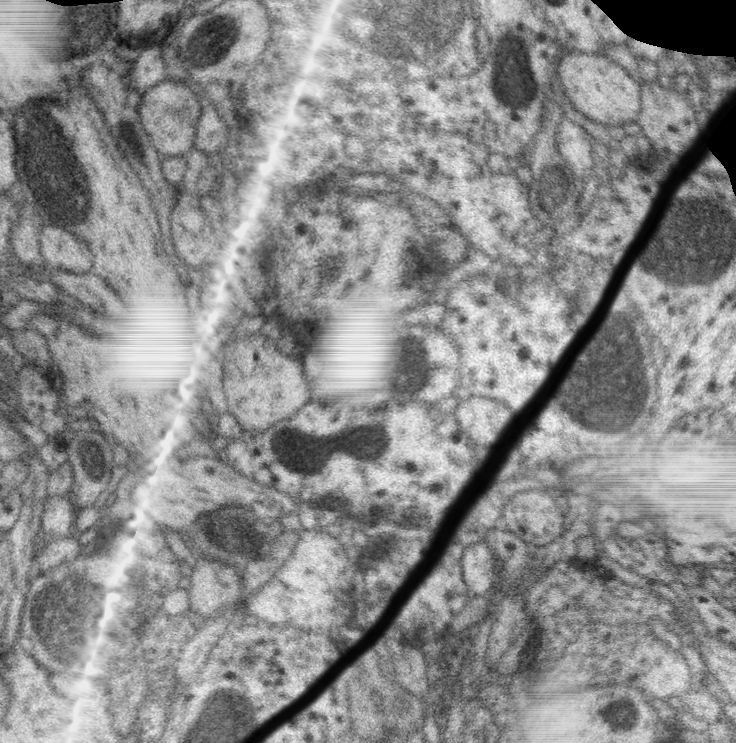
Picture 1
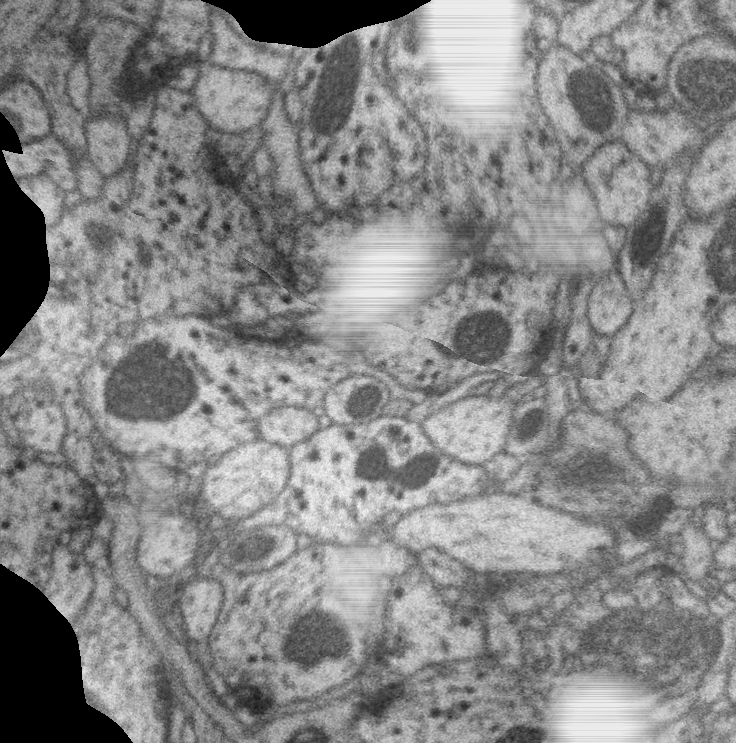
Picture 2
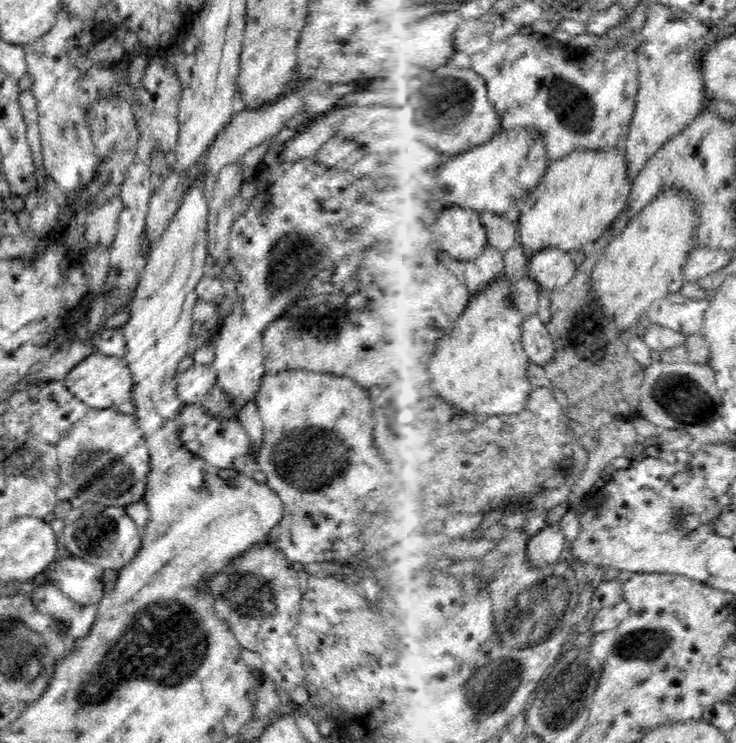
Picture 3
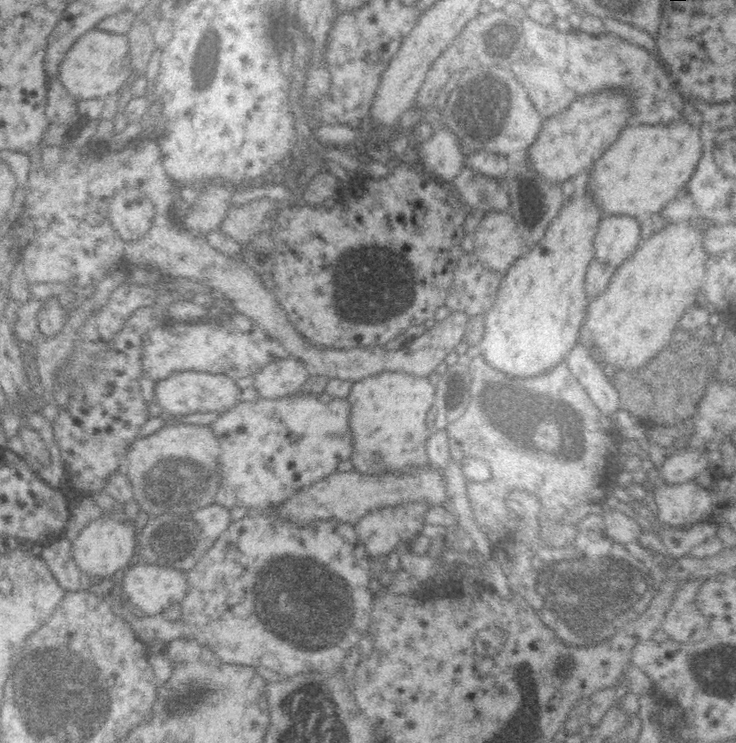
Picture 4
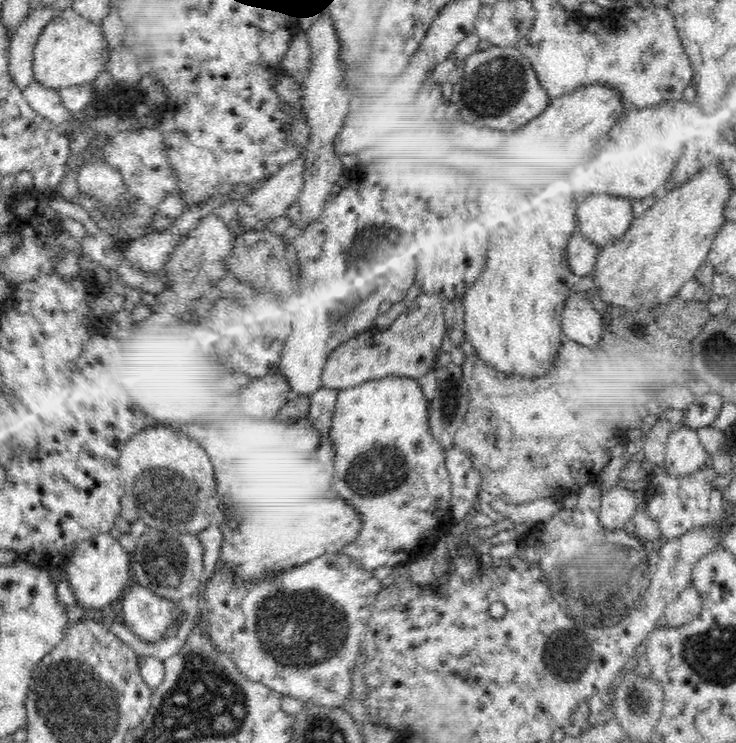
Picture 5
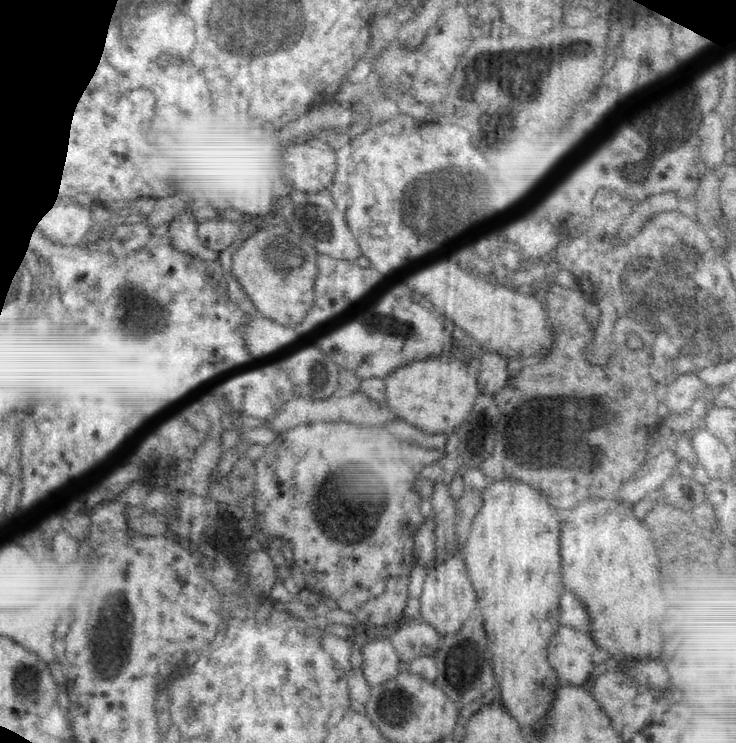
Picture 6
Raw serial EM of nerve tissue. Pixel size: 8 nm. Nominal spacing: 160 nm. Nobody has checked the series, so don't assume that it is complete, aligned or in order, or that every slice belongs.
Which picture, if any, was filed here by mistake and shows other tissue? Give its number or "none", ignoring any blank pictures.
none

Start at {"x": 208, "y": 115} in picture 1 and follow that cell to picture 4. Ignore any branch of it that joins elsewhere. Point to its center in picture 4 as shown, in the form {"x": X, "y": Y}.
{"x": 441, "y": 159}

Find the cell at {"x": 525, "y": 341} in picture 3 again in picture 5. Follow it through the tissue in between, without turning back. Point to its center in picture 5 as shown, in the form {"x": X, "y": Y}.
{"x": 580, "y": 323}

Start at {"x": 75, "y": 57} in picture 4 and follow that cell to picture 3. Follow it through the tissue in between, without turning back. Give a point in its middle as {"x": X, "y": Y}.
{"x": 27, "y": 6}

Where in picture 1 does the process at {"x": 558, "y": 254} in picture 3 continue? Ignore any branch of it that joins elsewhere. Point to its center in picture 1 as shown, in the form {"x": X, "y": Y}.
{"x": 63, "y": 251}

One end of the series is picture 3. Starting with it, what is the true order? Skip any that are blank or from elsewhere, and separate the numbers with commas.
3, 5, 4, 6, 2, 1

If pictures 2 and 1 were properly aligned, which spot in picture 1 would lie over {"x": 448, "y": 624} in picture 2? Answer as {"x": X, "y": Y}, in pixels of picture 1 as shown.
{"x": 283, "y": 582}

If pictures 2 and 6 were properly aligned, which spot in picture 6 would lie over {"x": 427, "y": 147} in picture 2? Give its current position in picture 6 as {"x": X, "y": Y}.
{"x": 232, "y": 635}

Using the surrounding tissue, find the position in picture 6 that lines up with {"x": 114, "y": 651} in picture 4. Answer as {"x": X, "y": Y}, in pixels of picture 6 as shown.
{"x": 286, "y": 83}

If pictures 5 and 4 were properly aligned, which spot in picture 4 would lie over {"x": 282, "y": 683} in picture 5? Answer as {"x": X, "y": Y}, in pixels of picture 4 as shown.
{"x": 281, "y": 663}

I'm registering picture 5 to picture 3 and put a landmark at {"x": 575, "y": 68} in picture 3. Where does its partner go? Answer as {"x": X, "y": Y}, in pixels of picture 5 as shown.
{"x": 613, "y": 44}

